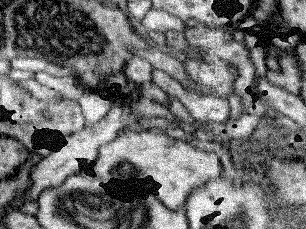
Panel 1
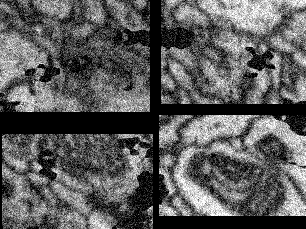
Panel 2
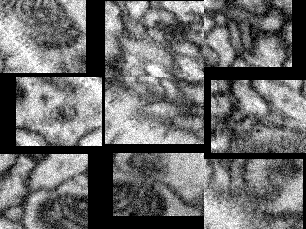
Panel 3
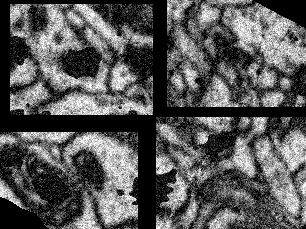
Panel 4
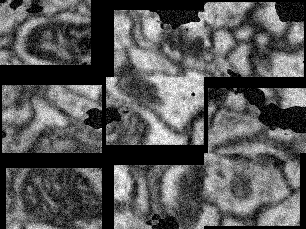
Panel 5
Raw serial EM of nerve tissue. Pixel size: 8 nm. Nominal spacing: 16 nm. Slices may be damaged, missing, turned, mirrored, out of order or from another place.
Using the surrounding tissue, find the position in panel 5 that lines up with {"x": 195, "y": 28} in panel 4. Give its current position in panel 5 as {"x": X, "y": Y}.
{"x": 148, "y": 43}

